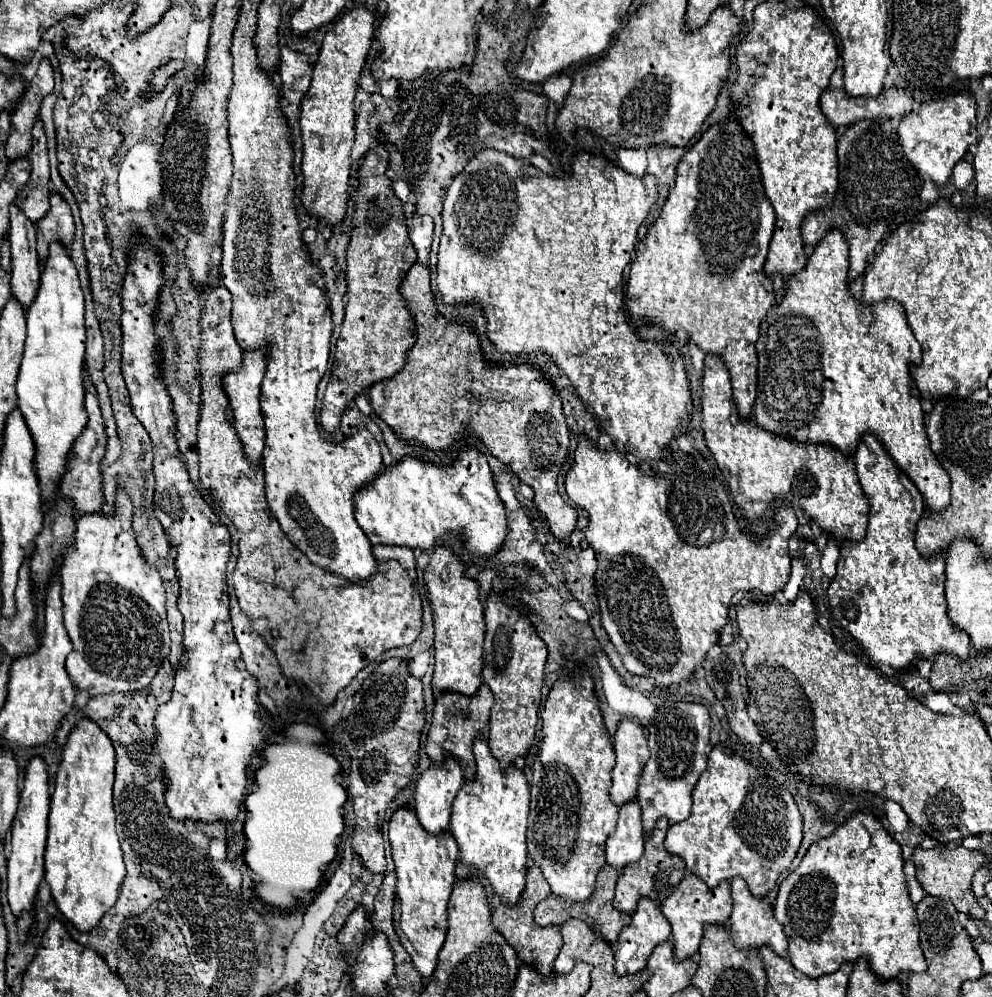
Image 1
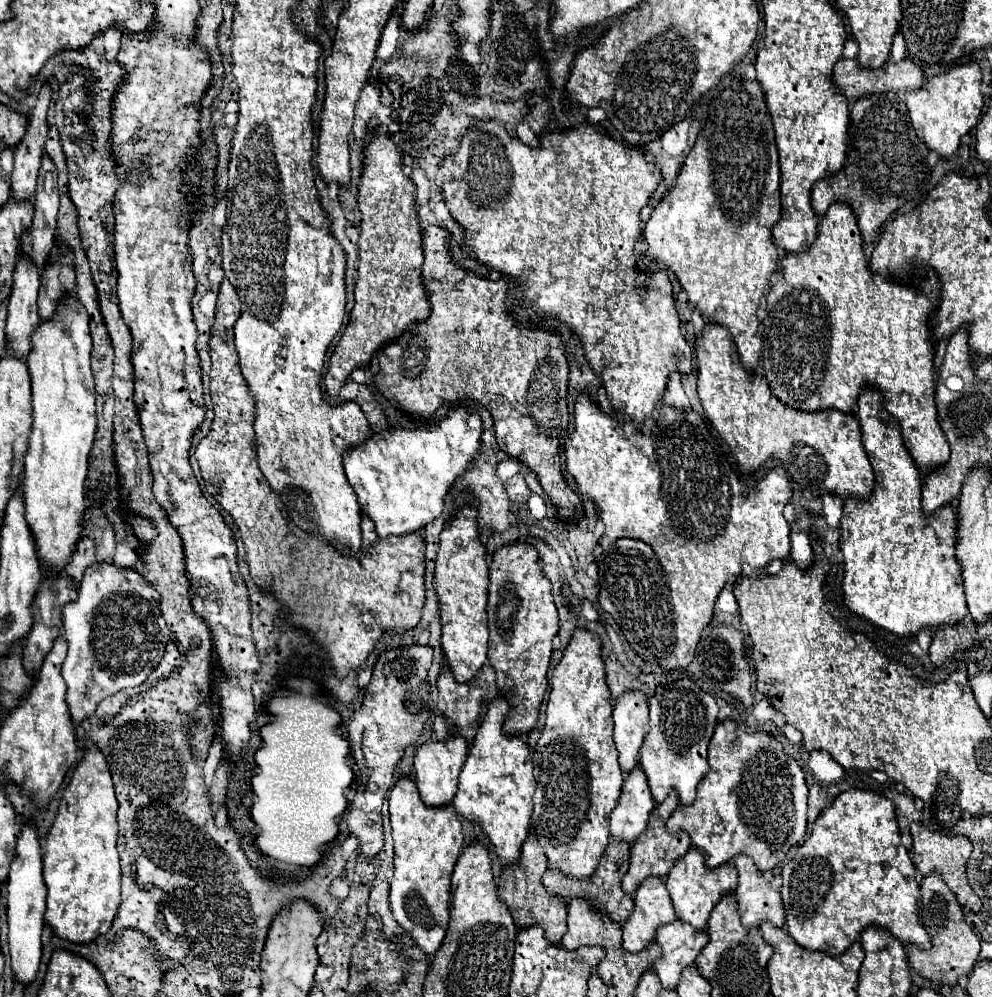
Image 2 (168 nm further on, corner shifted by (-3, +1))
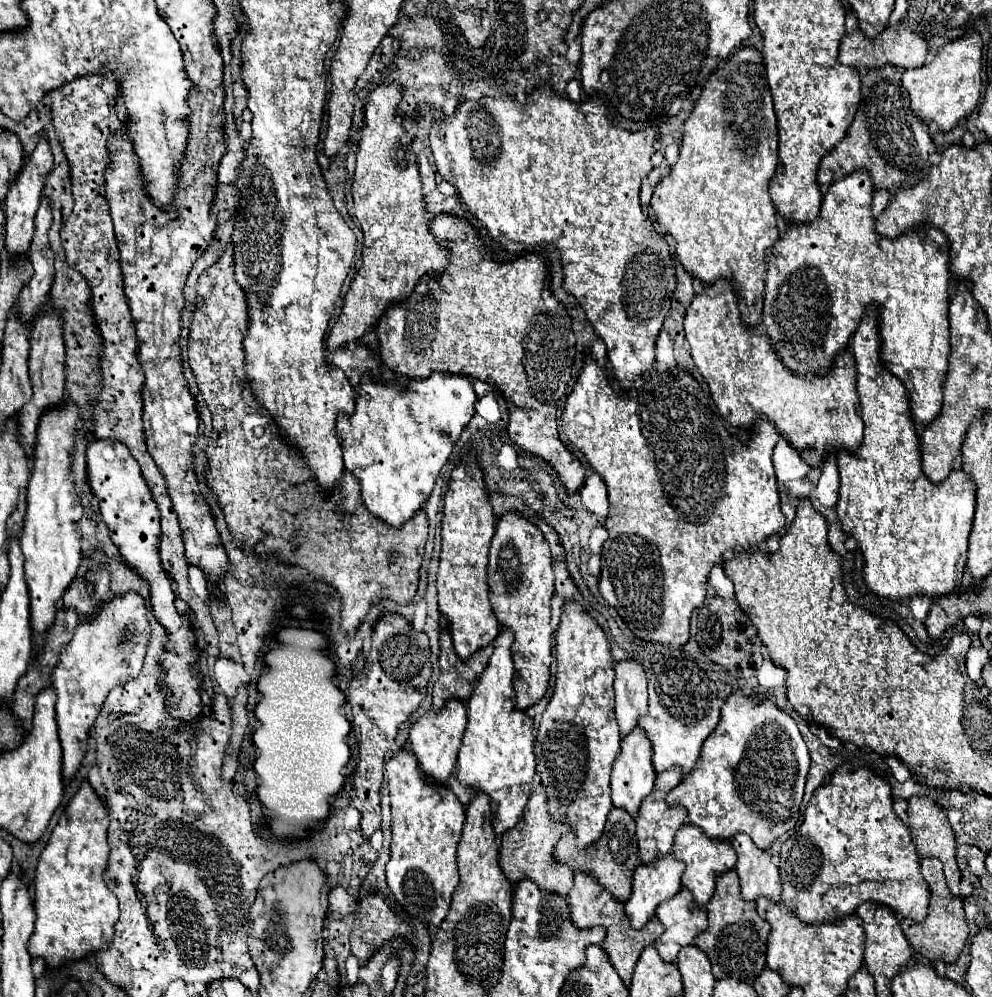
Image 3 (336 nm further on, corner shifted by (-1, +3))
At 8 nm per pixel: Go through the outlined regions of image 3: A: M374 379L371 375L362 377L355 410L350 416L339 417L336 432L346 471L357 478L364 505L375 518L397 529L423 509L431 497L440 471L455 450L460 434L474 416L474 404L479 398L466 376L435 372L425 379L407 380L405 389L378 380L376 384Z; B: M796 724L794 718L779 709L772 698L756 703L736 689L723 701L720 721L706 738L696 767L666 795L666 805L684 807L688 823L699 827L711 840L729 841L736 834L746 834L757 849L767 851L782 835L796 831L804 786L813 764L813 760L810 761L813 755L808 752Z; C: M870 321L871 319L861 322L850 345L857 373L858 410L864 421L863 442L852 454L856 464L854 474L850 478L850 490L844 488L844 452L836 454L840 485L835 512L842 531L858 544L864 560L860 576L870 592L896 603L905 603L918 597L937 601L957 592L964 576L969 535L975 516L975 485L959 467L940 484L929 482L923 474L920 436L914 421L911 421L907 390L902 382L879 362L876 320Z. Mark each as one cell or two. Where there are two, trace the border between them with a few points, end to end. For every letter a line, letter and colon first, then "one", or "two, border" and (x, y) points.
A: one
B: one
C: one

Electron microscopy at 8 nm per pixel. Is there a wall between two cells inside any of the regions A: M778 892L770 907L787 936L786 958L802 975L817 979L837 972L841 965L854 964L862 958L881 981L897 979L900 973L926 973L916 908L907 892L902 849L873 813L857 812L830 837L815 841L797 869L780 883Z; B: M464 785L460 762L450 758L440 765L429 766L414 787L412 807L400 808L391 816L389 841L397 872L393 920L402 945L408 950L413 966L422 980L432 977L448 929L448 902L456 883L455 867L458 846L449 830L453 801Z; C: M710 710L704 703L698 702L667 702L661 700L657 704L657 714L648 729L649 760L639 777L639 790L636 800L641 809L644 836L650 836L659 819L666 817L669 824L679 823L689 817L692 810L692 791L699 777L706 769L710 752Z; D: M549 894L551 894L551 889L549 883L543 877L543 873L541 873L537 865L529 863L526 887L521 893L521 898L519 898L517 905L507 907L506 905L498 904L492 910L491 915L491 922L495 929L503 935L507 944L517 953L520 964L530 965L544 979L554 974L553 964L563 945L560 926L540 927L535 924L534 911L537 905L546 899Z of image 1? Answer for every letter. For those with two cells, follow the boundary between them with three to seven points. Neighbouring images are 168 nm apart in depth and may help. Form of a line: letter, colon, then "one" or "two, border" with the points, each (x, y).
A: one
B: two, border (412, 806), (416, 819), (426, 831), (433, 835), (447, 832)
C: one
D: one

